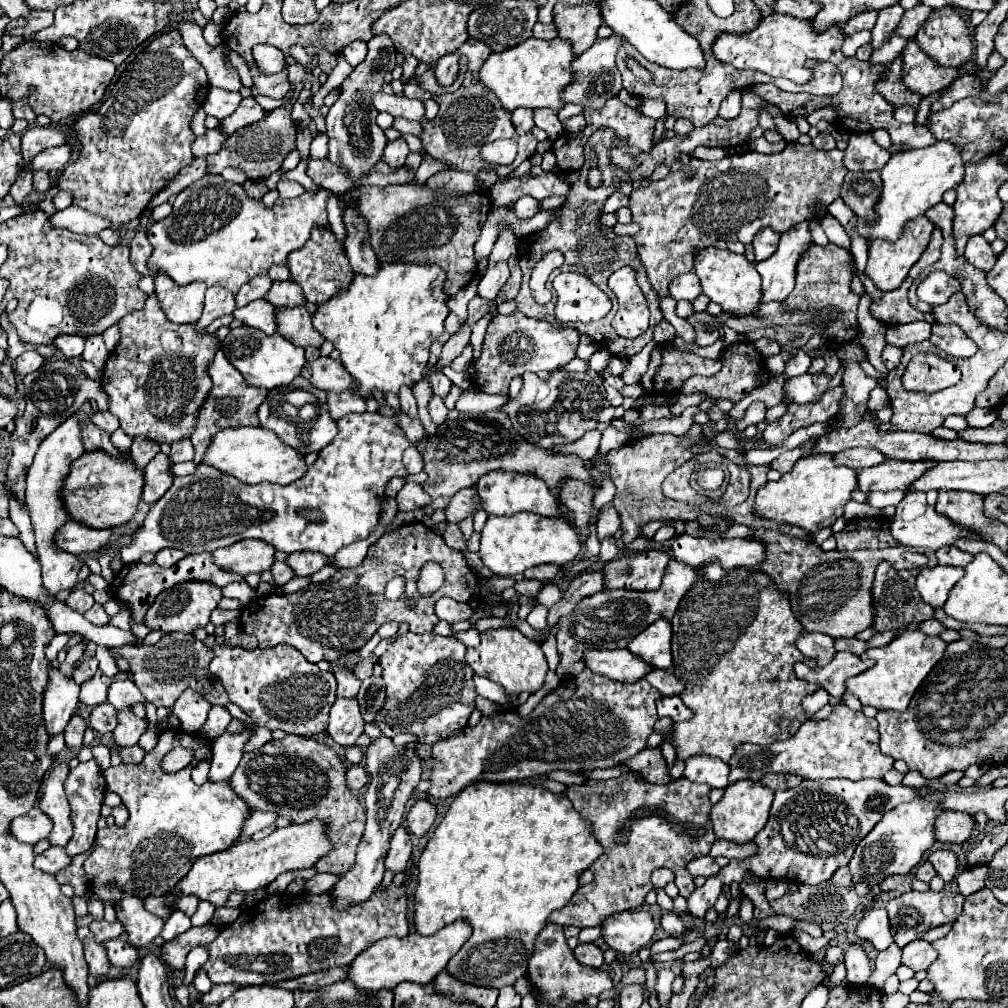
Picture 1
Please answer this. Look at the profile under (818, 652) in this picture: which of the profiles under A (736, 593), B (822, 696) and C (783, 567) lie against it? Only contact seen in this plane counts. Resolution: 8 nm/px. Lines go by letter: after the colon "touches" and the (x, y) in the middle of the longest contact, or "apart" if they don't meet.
A: touches (799, 649)
B: apart
C: touches (819, 632)

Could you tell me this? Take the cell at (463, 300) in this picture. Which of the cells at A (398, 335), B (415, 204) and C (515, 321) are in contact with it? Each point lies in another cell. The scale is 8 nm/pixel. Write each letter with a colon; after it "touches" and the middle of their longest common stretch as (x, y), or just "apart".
A: touches (447, 305)
B: touches (463, 287)
C: apart

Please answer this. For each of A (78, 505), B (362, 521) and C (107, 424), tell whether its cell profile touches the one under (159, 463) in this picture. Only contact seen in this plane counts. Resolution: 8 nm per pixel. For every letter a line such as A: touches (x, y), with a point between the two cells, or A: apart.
A: touches (142, 484)
B: touches (165, 492)
C: apart

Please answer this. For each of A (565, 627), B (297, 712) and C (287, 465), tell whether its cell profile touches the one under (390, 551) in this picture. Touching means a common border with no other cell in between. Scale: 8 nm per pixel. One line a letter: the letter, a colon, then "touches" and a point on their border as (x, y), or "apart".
A: apart
B: touches (293, 647)
C: apart

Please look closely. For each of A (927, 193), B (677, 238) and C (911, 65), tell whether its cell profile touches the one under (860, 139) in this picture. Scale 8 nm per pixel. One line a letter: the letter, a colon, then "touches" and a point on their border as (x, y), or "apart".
A: touches (885, 162)
B: touches (843, 163)
C: apart

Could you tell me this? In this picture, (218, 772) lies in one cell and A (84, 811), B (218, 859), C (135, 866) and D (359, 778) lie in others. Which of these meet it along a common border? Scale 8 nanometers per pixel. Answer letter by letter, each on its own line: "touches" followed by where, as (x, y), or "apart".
A: apart
B: apart
C: touches (218, 781)
D: apart

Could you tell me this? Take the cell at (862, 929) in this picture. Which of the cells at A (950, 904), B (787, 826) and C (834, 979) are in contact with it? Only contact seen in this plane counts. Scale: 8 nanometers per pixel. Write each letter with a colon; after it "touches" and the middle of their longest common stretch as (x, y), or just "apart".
A: touches (889, 922)
B: apart
C: apart

